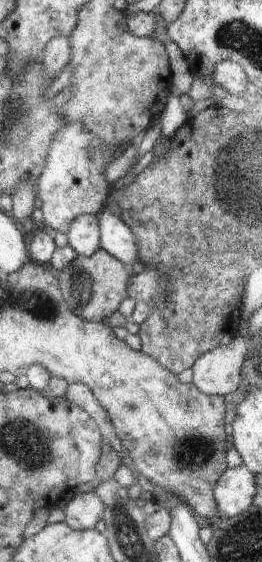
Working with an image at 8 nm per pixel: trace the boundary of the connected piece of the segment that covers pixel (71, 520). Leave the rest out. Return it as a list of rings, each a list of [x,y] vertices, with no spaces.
[[[95,492],[80,493],[74,497],[65,510],[65,523],[72,529],[96,529],[96,523],[104,518],[107,504]]]

